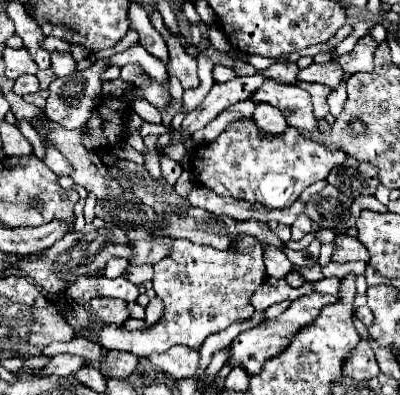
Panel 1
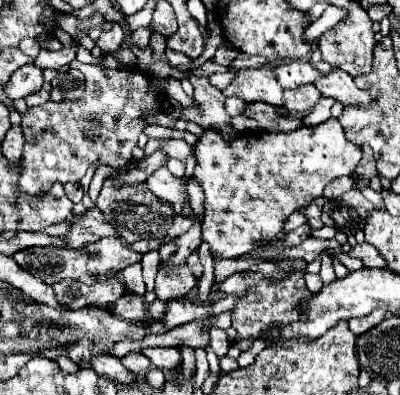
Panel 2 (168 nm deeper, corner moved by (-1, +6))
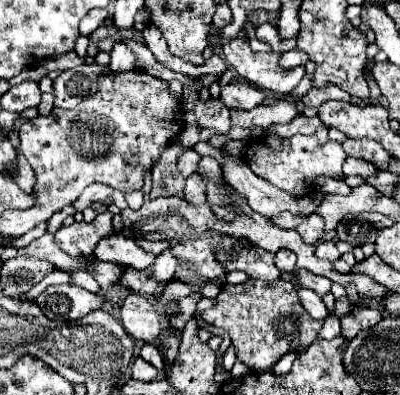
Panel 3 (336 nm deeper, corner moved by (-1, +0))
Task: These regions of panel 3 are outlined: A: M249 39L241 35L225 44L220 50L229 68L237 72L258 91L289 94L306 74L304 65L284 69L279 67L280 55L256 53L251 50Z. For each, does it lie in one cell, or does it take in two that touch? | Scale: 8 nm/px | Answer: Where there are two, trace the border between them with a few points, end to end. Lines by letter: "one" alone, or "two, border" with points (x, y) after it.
A: one

